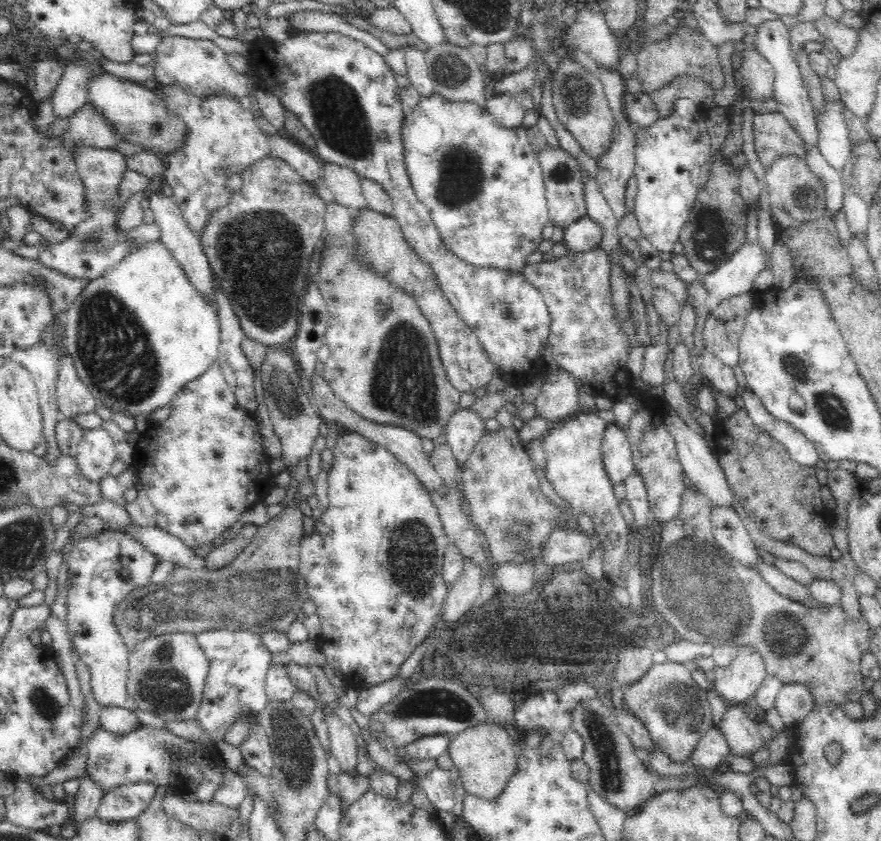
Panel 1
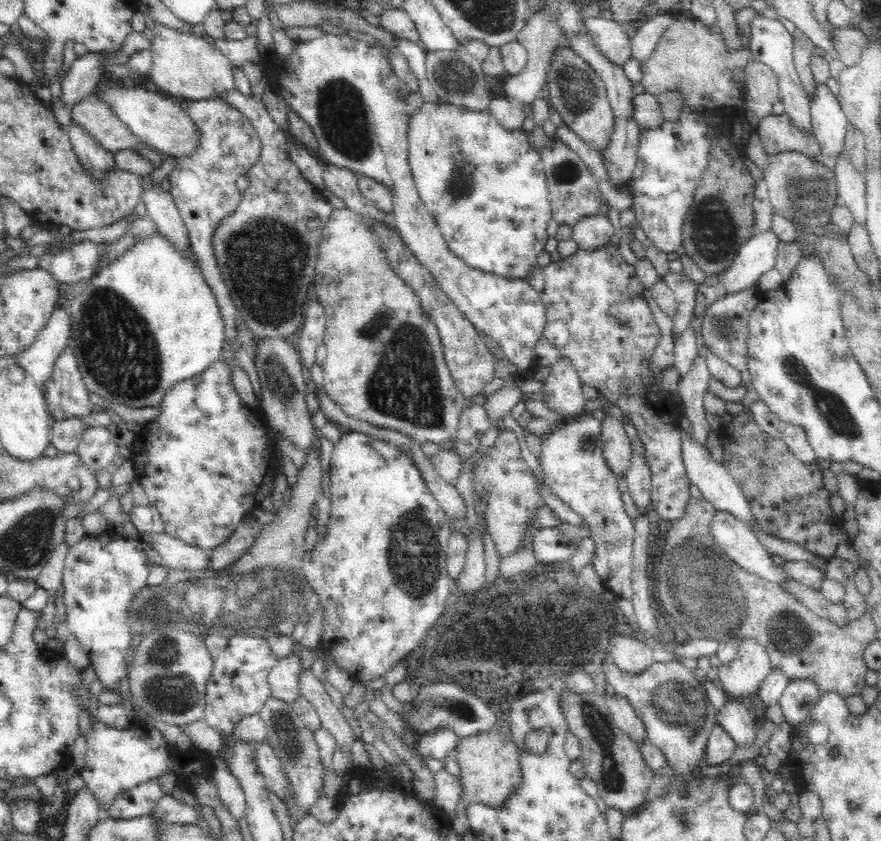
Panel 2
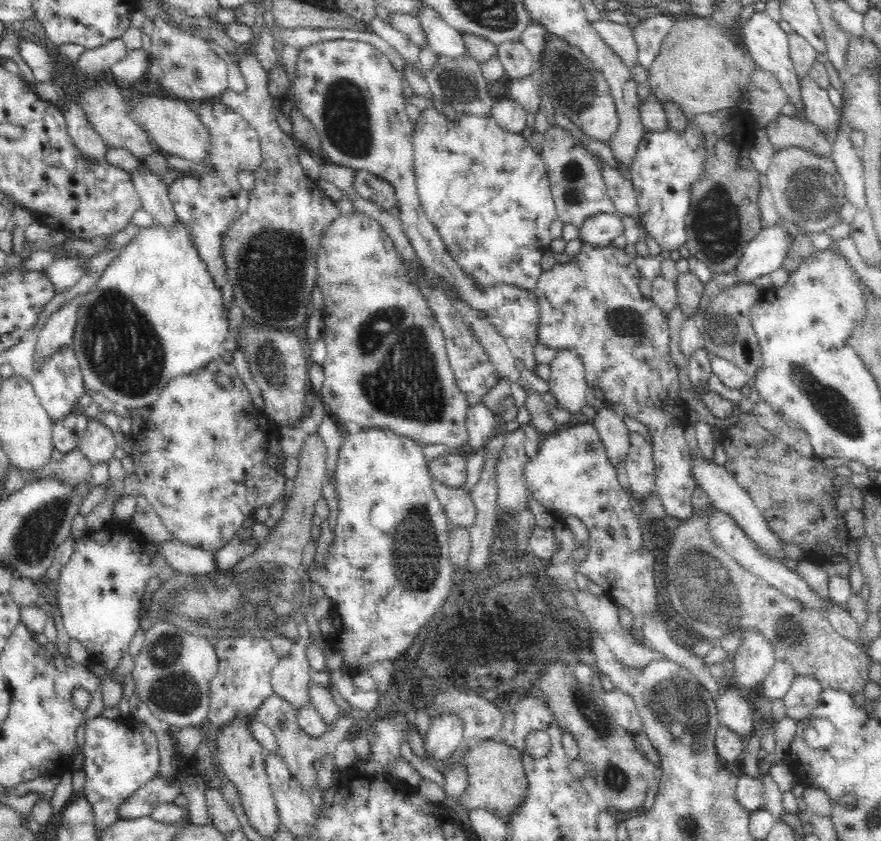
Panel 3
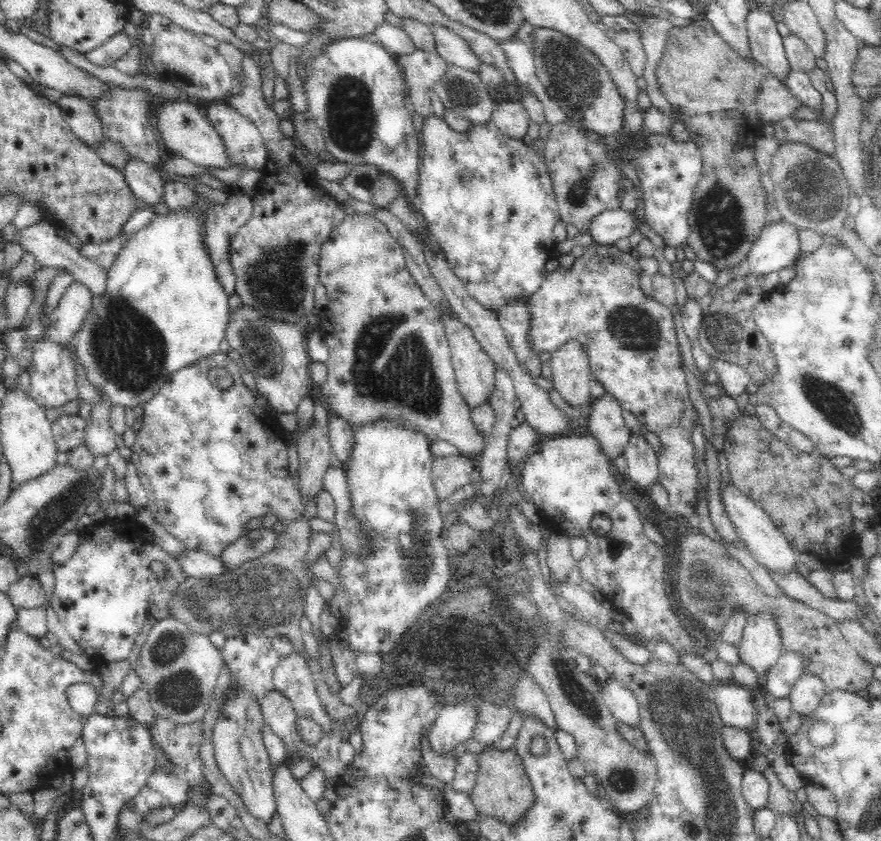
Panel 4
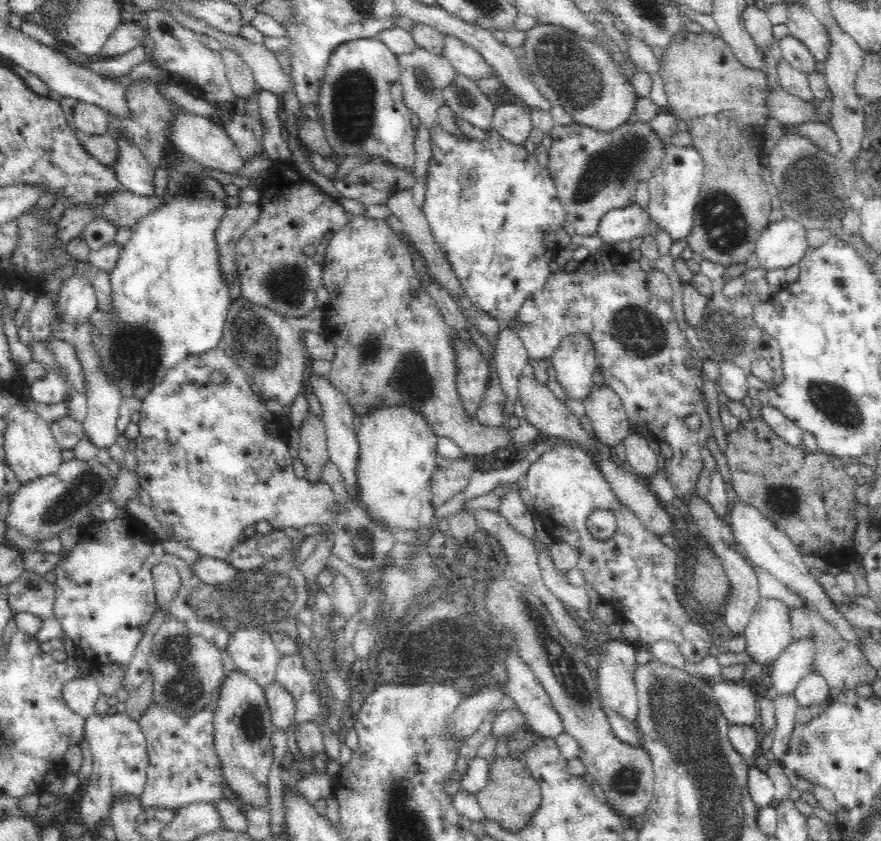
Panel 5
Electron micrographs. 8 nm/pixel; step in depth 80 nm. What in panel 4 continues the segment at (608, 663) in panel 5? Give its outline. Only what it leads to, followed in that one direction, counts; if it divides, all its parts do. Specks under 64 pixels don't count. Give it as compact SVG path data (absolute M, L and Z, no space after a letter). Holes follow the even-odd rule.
M611 675L601 684L601 691L606 707L618 722L639 726L639 704L633 692L616 682Z

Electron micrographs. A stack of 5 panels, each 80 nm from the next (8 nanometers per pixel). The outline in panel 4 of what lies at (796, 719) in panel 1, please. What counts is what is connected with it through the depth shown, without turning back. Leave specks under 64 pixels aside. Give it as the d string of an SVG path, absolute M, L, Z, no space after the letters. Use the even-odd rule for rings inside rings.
M804 673L796 680L787 696L791 712L802 717L813 713L825 692L823 680L814 674Z

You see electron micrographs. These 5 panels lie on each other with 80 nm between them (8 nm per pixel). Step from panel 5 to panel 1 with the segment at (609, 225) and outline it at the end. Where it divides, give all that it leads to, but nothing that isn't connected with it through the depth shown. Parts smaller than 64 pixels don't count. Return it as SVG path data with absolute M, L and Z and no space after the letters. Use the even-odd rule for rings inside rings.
M584 215L564 227L564 246L568 253L582 253L598 247L600 242L600 227L590 217Z

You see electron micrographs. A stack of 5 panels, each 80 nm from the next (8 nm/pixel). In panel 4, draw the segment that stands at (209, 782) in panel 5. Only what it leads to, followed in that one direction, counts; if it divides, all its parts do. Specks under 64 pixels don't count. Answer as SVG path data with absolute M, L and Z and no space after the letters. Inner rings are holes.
M155 716L154 724L150 726L154 747L161 748L172 765L170 770L166 771L156 768L157 770L148 778L147 786L142 787L142 790L132 797L128 805L131 811L139 818L161 806L176 807L178 804L187 802L188 790L194 788L194 786L202 790L202 792L209 792L206 781L202 779L201 760L199 759L199 746L203 739L200 723L201 720L194 722L194 724L174 724L169 720Z

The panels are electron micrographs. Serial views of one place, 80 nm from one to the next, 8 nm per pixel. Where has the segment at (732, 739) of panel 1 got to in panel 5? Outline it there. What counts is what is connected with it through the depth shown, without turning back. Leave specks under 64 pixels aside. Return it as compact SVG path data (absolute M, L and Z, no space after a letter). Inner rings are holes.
M716 679L711 681L711 687L728 724L752 726L756 722L755 693L749 683Z

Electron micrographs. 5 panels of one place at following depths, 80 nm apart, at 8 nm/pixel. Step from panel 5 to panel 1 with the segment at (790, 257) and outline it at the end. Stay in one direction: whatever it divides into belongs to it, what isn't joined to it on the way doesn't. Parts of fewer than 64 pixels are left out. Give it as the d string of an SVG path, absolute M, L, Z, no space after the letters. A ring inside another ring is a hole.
M758 239L744 243L727 261L700 277L712 305L746 292L754 293L753 280L766 268L764 249Z

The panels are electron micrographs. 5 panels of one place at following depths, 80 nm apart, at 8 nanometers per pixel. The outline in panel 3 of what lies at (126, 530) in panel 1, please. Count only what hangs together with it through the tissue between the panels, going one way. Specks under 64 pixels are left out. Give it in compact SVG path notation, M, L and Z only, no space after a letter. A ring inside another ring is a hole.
M172 538L158 542L157 553L168 563L170 569L183 574L208 574L216 570L216 561L212 553L192 545L183 544Z

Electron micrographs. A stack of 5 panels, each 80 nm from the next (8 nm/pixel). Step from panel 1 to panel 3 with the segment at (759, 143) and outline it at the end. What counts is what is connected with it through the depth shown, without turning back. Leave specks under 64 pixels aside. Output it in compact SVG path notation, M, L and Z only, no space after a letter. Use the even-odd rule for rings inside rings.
M780 114L766 126L767 141L775 152L786 148L801 148L818 157L830 157L832 143L827 141L807 120Z

